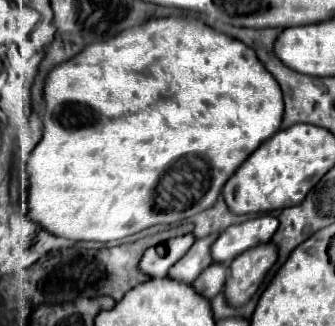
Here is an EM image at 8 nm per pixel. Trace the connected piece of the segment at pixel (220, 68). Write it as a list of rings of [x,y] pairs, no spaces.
[[[154,18],[142,26],[134,26],[124,30],[122,34],[96,42],[94,46],[86,46],[74,58],[54,66],[44,84],[44,110],[40,114],[42,120],[42,140],[30,152],[28,158],[28,218],[38,222],[50,234],[58,234],[60,238],[70,238],[76,242],[112,242],[126,236],[132,236],[140,230],[146,230],[156,224],[176,224],[184,222],[194,214],[200,214],[216,204],[222,186],[226,180],[242,166],[242,162],[268,138],[272,138],[282,126],[282,90],[274,82],[272,74],[264,70],[254,50],[246,44],[224,36],[210,26],[190,20],[190,18]]]

